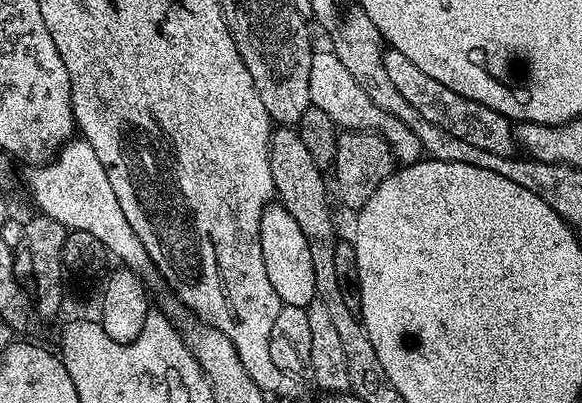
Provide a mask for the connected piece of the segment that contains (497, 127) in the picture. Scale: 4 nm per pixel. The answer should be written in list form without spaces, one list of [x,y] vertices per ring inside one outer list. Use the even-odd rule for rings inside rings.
[[[388,47],[383,53],[385,74],[389,74],[389,82],[397,86],[398,92],[413,106],[413,110],[420,112],[424,118],[429,118],[441,130],[449,130],[453,138],[461,138],[461,142],[469,142],[469,146],[477,146],[477,150],[485,150],[489,154],[510,156],[516,151],[515,134],[512,121],[502,116],[497,110],[489,110],[489,106],[481,106],[481,102],[473,102],[469,98],[461,98],[449,86],[441,86],[429,74],[417,70],[401,50]]]

